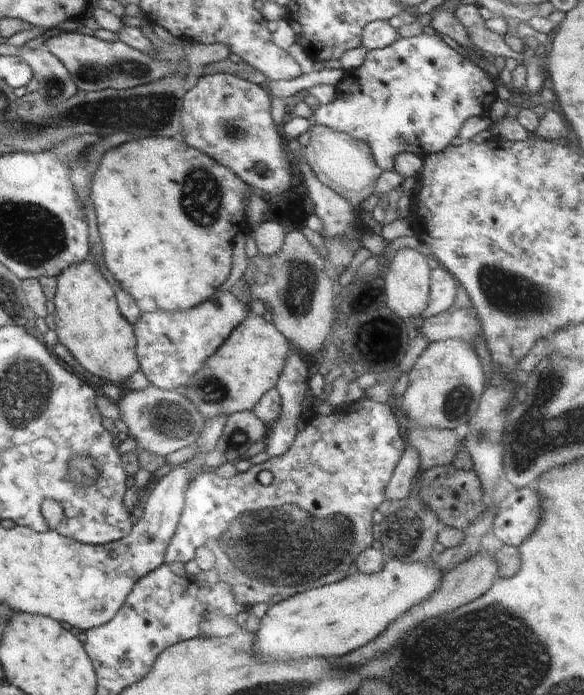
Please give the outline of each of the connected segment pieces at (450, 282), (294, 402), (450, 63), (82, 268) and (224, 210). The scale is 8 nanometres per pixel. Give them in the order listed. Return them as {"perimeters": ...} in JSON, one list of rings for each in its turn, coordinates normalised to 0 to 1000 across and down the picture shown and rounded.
{"perimeters":[[[[759,384],[738,388],[736,419],[729,432],[729,443],[723,446],[723,459],[748,455],[776,440],[784,413],[779,400]]],[[[505,501],[497,504],[471,557],[481,571],[481,593],[454,632],[454,649],[466,659],[483,656],[497,646],[510,622],[517,577],[531,568],[527,527],[517,512]]],[[[731,43],[717,52],[709,52],[707,55],[682,55],[680,59],[664,68],[628,75],[625,85],[613,98],[591,101],[589,109],[574,124],[574,129],[575,141],[572,141],[572,145],[563,150],[551,150],[538,158],[533,176],[562,181],[562,184],[572,184],[572,187],[579,187],[579,190],[599,193],[599,196],[606,196],[606,199],[627,204],[637,216],[637,227],[640,227],[640,233],[647,236],[647,242],[654,246],[675,245],[673,233],[682,222],[695,222],[695,219],[702,219],[702,222],[728,229],[733,224],[760,217],[771,204],[786,196],[786,188],[798,173],[810,167],[832,168],[841,158],[844,147],[851,144],[848,121],[839,109],[836,109],[836,106],[832,106],[832,104],[829,104],[822,96],[808,94],[800,83],[788,81],[774,66],[767,66],[760,58],[750,55],[745,46],[736,43]]],[[[149,374],[116,383],[98,399],[91,430],[96,482],[127,518],[156,540],[193,554],[214,553],[240,532],[228,468],[209,455],[195,432],[195,414],[182,403],[182,391]]],[[[236,197],[226,204],[216,204],[202,213],[192,213],[175,224],[171,239],[161,250],[158,259],[158,288],[164,296],[164,312],[168,314],[168,328],[175,334],[175,351],[182,357],[178,364],[178,380],[185,391],[205,406],[209,417],[223,423],[241,449],[283,445],[291,449],[296,446],[325,446],[339,437],[358,432],[377,416],[377,412],[392,400],[399,374],[399,342],[413,334],[414,319],[420,318],[420,302],[428,285],[437,276],[425,266],[418,265],[397,245],[380,242],[370,230],[356,222],[318,209],[295,197]]]]}

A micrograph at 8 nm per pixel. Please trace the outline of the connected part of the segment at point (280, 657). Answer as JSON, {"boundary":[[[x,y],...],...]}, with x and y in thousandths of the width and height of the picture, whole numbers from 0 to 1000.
{"boundary":[[[736,803],[695,812],[685,806],[658,807],[649,823],[616,823],[610,817],[586,835],[539,845],[522,852],[509,853],[498,860],[483,863],[459,875],[447,891],[445,904],[437,911],[435,932],[449,944],[452,953],[497,953],[497,950],[521,950],[521,947],[575,947],[618,932],[639,924],[661,904],[668,904],[678,892],[695,886],[705,875],[716,875],[723,863],[736,863],[743,852],[750,852],[750,840],[757,840],[757,823],[736,812]]]}

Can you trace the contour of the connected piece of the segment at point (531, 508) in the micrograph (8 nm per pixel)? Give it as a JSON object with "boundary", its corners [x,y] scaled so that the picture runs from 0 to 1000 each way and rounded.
{"boundary":[[[913,701],[880,702],[853,728],[844,767],[856,780],[889,788],[925,748],[925,711]]]}

